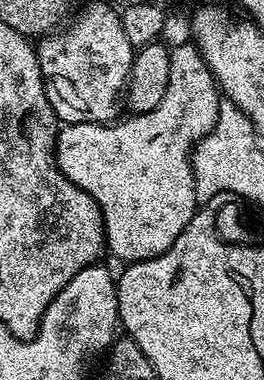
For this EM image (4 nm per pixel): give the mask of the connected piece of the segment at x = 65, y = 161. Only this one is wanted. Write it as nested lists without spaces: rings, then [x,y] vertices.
[[[195,43],[171,49],[168,57],[170,78],[166,81],[166,94],[162,94],[162,102],[158,102],[154,110],[139,113],[138,118],[132,118],[136,120],[121,119],[111,126],[90,122],[64,124],[56,134],[56,165],[67,180],[86,190],[86,194],[98,202],[104,219],[107,251],[113,252],[123,262],[149,260],[170,250],[170,246],[174,246],[174,238],[186,230],[198,207],[192,173],[192,149],[216,125],[220,113],[221,101],[216,100],[216,81]]]

